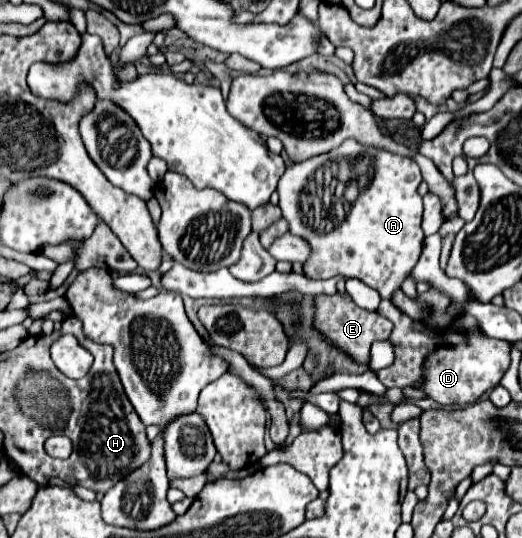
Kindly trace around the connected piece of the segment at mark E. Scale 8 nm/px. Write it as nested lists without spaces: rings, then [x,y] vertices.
[[[335,294],[335,296],[317,296],[315,298],[315,326],[319,332],[323,332],[327,338],[331,338],[331,342],[335,346],[339,346],[341,350],[345,350],[347,354],[351,354],[359,364],[367,364],[369,362],[369,348],[375,340],[387,340],[391,334],[393,324],[379,316],[377,312],[369,312],[363,310],[359,306],[355,306],[355,302],[351,300],[349,294]]]

